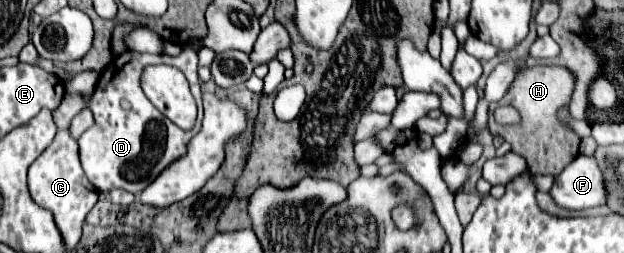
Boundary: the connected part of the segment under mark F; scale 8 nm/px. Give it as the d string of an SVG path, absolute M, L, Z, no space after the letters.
M578 155L554 181L550 191L554 201L566 209L588 209L608 203L602 169L588 155Z

